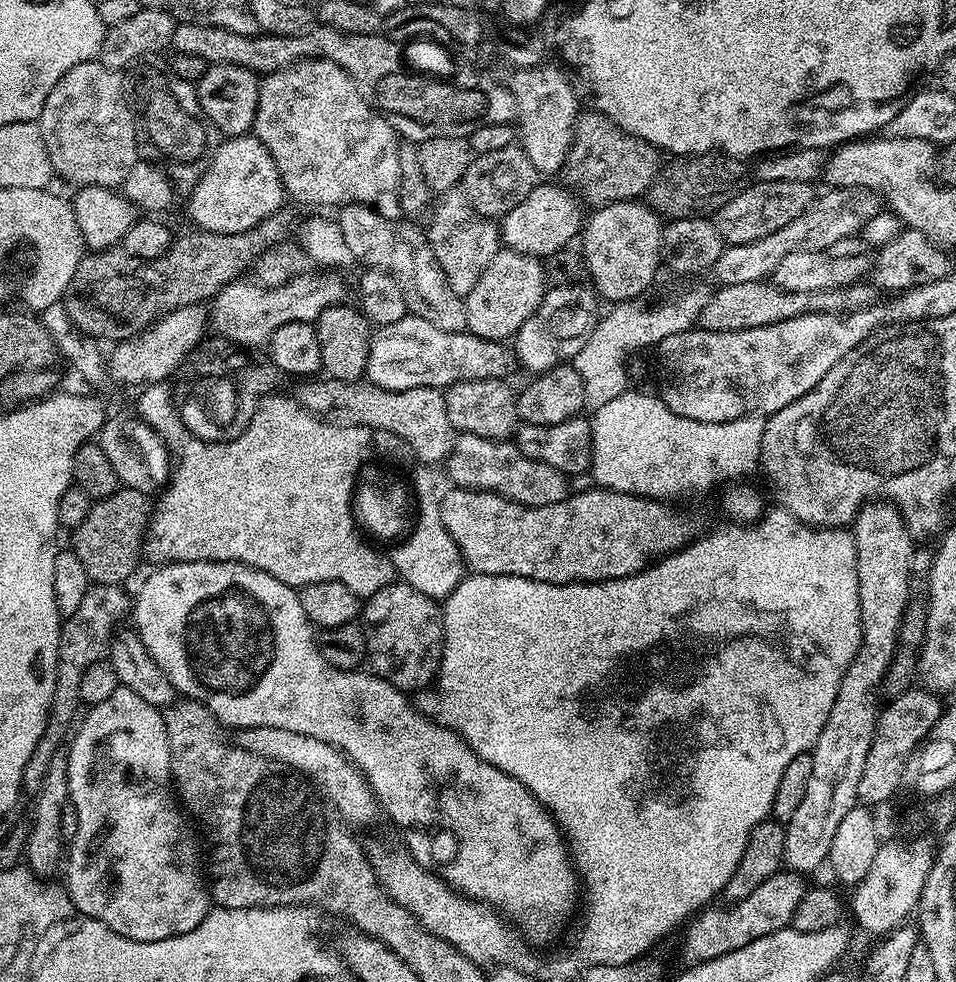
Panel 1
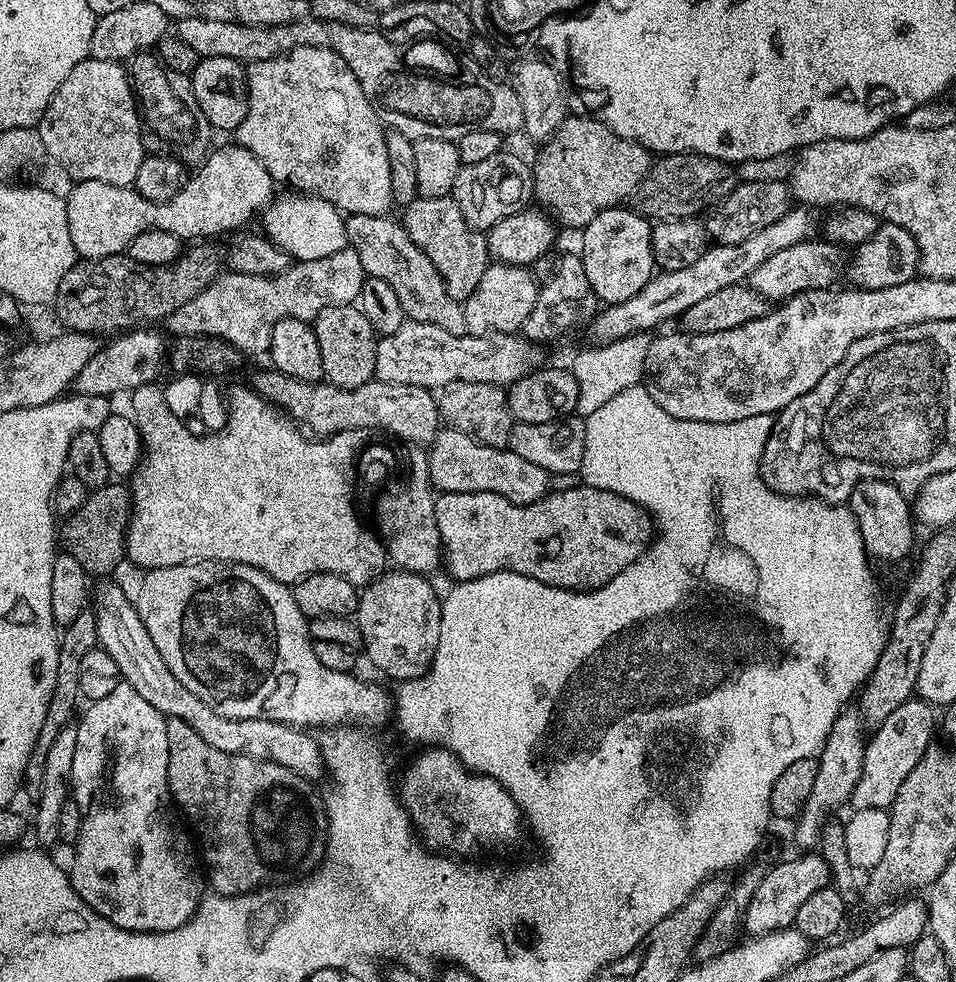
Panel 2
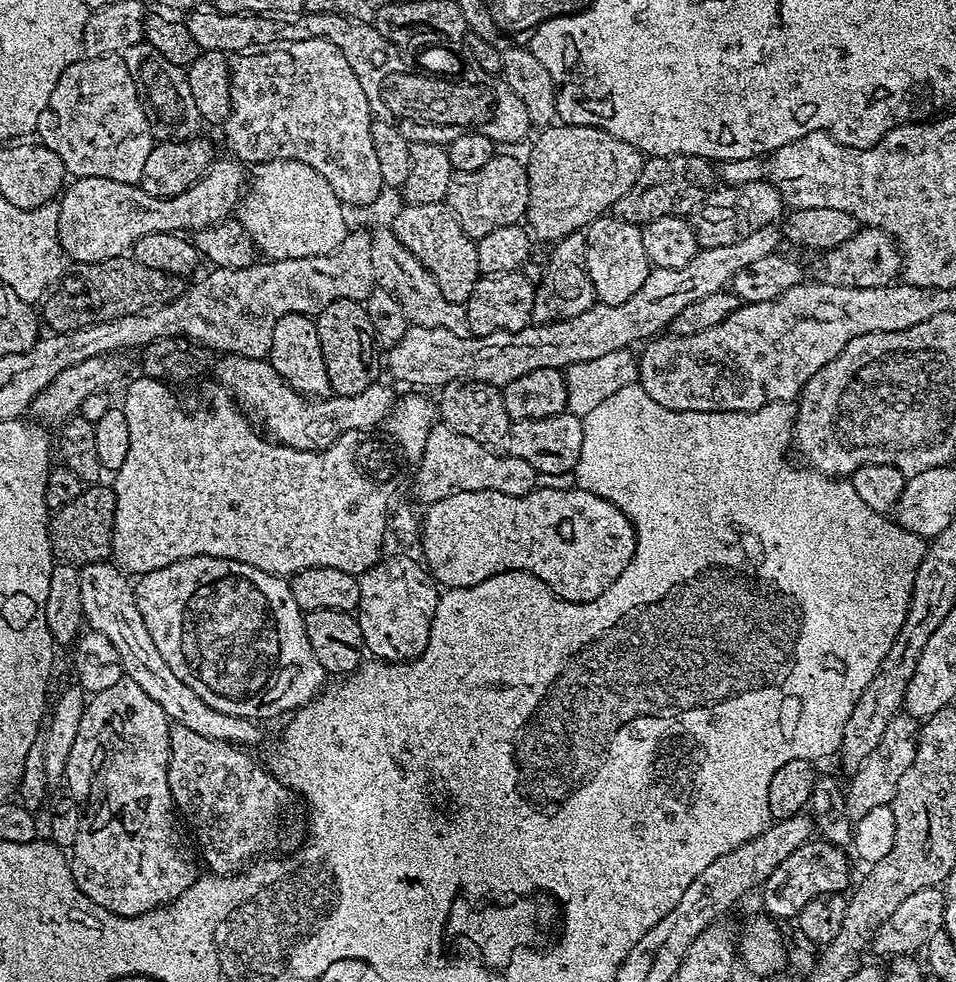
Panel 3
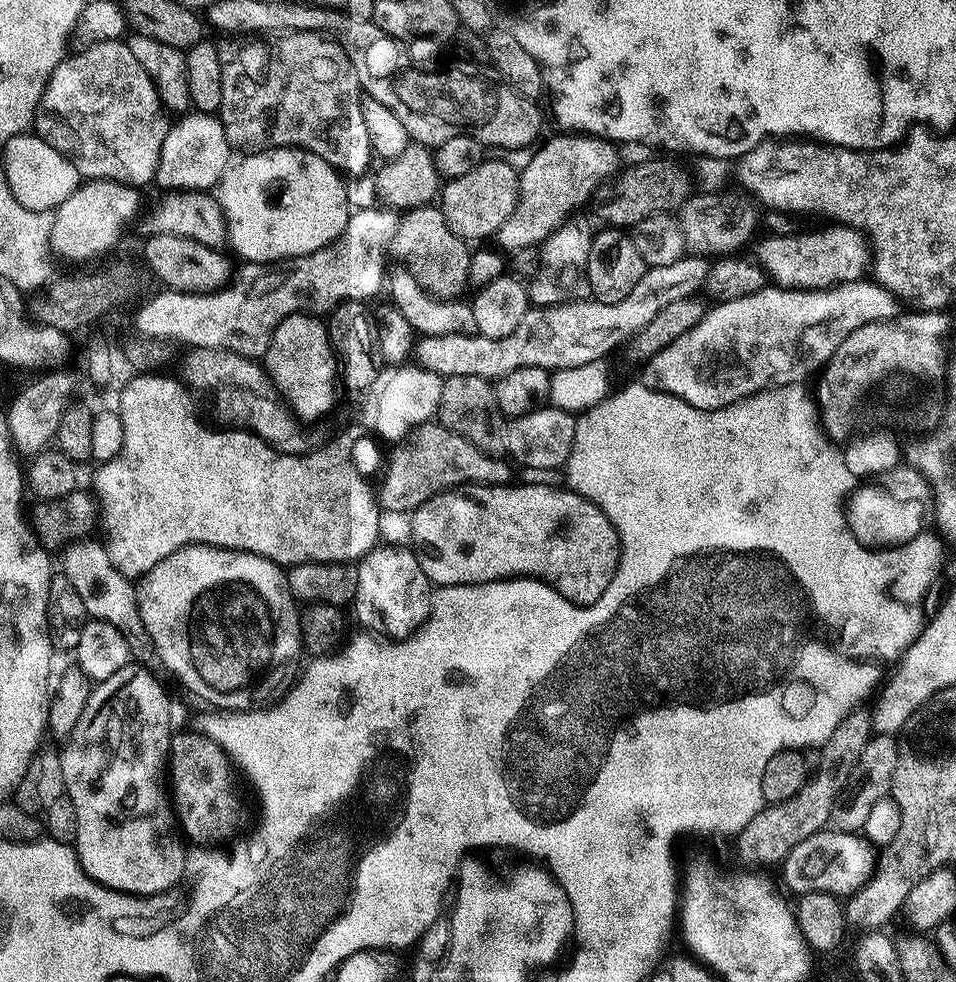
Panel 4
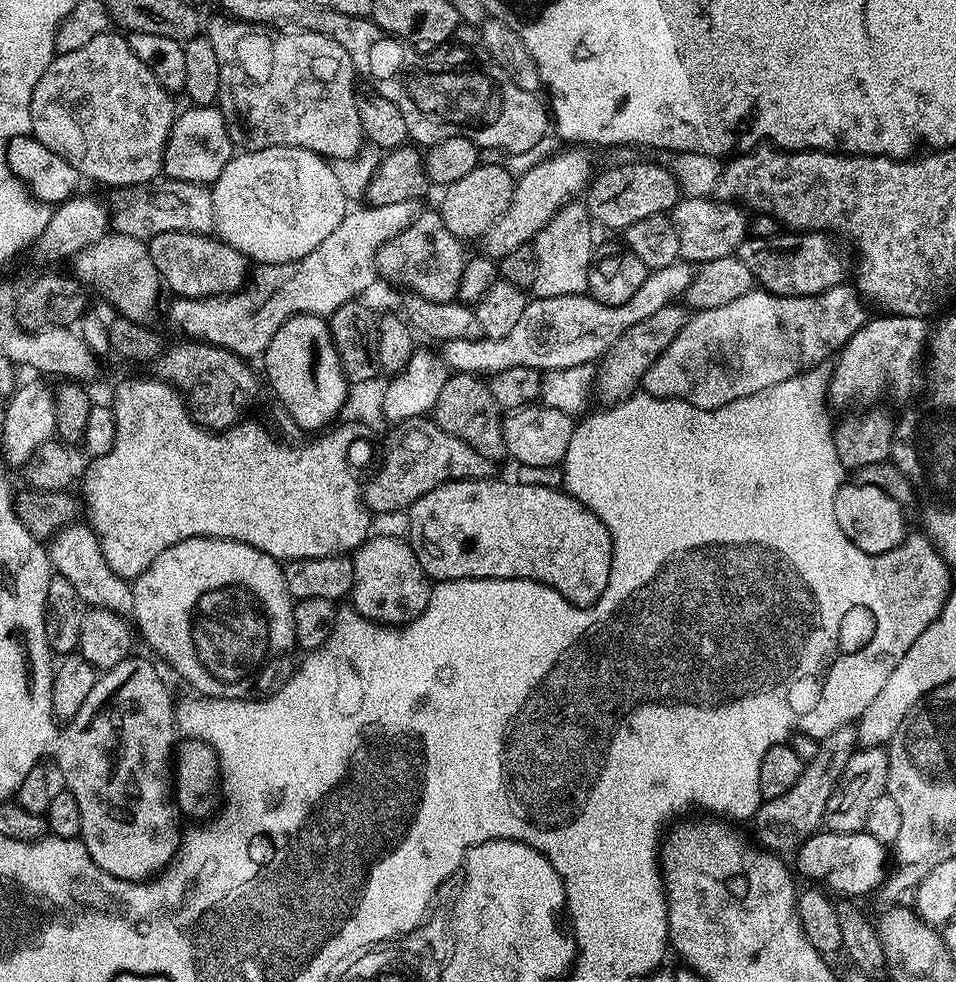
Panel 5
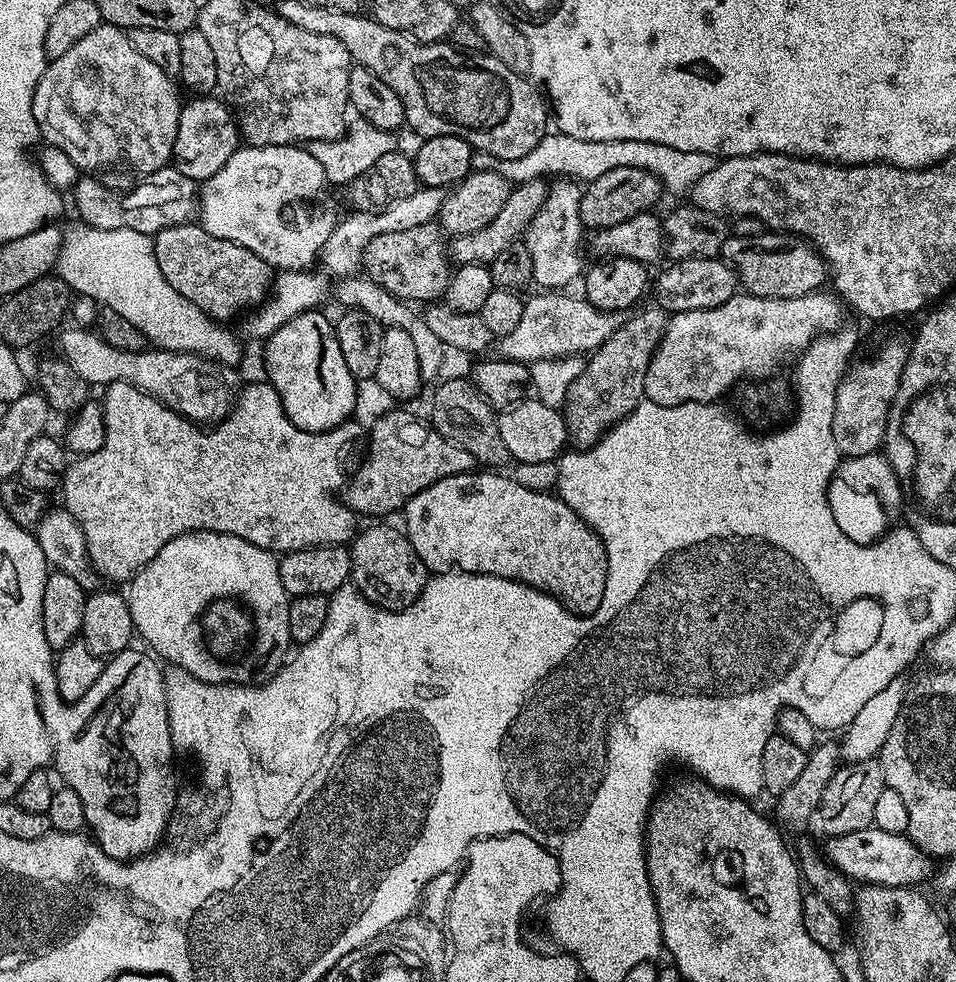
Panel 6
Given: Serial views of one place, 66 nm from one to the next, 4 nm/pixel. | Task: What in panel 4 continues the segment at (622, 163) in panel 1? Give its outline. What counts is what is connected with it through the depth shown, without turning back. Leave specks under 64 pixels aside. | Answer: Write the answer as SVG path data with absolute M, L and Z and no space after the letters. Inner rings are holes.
M587 134L560 135L564 136L552 136L544 145L541 143L535 149L537 152L533 151L529 155L528 165L519 169L520 197L514 214L510 214L510 218L506 218L500 227L498 241L501 249L515 250L543 245L544 240L554 234L554 230L573 219L579 213L576 211L608 179L611 181L621 171L621 149L613 141Z

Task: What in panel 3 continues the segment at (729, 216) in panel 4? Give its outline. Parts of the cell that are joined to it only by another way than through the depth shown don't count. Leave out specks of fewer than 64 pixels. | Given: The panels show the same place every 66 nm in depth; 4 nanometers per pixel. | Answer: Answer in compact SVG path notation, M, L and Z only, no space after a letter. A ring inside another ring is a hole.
M762 179L758 182L746 182L746 186L717 187L697 206L690 217L690 223L696 235L696 243L701 249L731 246L762 226L776 224L785 208L784 199L775 186L768 183L767 179Z

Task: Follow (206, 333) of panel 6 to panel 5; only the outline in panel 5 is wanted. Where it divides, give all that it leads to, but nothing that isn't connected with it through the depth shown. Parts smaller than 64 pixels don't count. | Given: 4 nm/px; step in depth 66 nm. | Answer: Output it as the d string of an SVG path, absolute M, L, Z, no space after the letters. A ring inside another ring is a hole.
M109 234L98 242L86 246L74 258L75 279L89 289L97 288L110 303L116 304L116 312L130 320L143 321L152 312L156 299L162 293L162 281L148 253L145 241L129 236Z

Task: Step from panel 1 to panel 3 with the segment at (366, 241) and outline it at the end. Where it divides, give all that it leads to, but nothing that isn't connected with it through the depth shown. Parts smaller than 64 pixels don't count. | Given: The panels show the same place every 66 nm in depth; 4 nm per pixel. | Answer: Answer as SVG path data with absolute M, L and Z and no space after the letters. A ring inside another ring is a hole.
M384 226L377 232L373 231L371 238L370 266L375 287L390 290L394 294L394 298L398 298L398 306L402 306L409 325L417 324L418 326L450 330L450 334L455 336L472 335L467 307L454 302L446 302L446 298L442 294L438 282L434 282L430 270L426 270L426 266L422 266L422 262L418 262L418 258L414 258L414 254L410 254L410 250L406 250L402 246L402 242L398 242L391 227Z

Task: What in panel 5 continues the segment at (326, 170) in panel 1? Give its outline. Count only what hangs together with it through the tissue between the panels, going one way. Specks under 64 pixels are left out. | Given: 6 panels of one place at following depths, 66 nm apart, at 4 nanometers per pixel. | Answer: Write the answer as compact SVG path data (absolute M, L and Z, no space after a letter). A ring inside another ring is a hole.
M219 15L209 24L207 21L206 35L210 46L214 46L214 54L218 54L218 107L235 145L251 151L274 146L305 148L319 152L332 162L351 160L361 155L360 143L365 143L366 137L356 105L358 73L350 54L346 54L337 40L317 32L273 30L262 24L248 24L244 20Z

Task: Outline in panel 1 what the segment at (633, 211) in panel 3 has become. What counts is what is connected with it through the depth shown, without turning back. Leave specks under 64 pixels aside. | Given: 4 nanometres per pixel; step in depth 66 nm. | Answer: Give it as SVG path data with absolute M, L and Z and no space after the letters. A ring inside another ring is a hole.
M701 154L678 156L669 161L661 167L646 193L648 207L665 221L681 220L687 216L711 217L750 180L749 169L748 172L744 169L745 161L735 156Z

